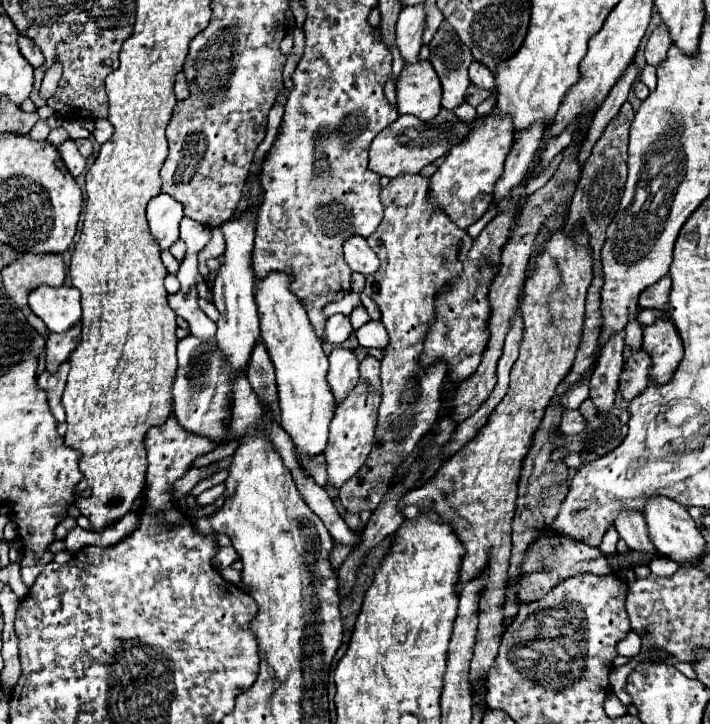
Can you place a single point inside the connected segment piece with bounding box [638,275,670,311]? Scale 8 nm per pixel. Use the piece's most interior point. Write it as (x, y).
(655, 296)

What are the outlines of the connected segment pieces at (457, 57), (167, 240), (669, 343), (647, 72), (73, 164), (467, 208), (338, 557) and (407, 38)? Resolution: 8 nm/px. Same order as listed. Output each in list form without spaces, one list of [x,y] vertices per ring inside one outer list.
[[[438,29],[430,41],[430,63],[442,81],[442,107],[454,111],[466,101],[466,91],[470,87],[468,65],[472,63],[472,53],[452,29]]]
[[[158,195],[148,203],[146,213],[152,237],[162,251],[170,249],[170,245],[178,239],[178,225],[184,217],[180,203],[170,195]]]
[[[658,317],[652,325],[646,325],[642,347],[652,357],[650,379],[656,383],[666,383],[684,353],[674,323],[668,317]]]
[[[646,65],[639,79],[649,88],[650,92],[654,91],[657,85],[656,68],[651,65]]]
[[[72,139],[62,141],[62,143],[58,145],[58,153],[60,153],[64,165],[68,167],[68,171],[70,171],[74,177],[78,177],[78,175],[84,171],[84,167],[86,167],[86,159],[78,153],[76,143],[74,143]]]
[[[490,115],[478,121],[470,135],[446,155],[442,165],[430,177],[428,203],[440,207],[460,229],[476,223],[492,203],[492,183],[504,169],[504,159],[512,147],[512,119],[508,115]]]
[[[340,543],[334,545],[334,551],[332,551],[332,567],[338,569],[342,565],[342,561],[350,555],[350,551],[352,551],[352,547],[344,547]]]
[[[424,5],[404,7],[396,23],[396,47],[406,65],[418,61],[424,31]]]

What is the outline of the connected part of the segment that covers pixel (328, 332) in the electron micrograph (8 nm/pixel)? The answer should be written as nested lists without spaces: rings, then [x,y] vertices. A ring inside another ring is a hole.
[[[336,313],[336,315],[328,317],[328,321],[324,325],[324,341],[332,343],[334,347],[342,345],[348,339],[350,331],[352,331],[350,319],[346,315],[342,315],[342,313]]]

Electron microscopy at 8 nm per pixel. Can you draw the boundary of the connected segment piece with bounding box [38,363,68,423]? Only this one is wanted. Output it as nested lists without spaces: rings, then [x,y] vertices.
[[[64,363],[54,375],[50,375],[50,373],[42,373],[40,377],[38,377],[38,387],[42,389],[42,391],[46,391],[46,395],[48,395],[48,405],[50,405],[50,411],[52,411],[52,415],[54,415],[54,419],[58,421],[58,423],[64,423],[64,409],[62,409],[62,405],[60,405],[60,397],[62,397],[62,391],[64,391],[64,387],[66,387],[66,377],[68,377],[68,363]]]

